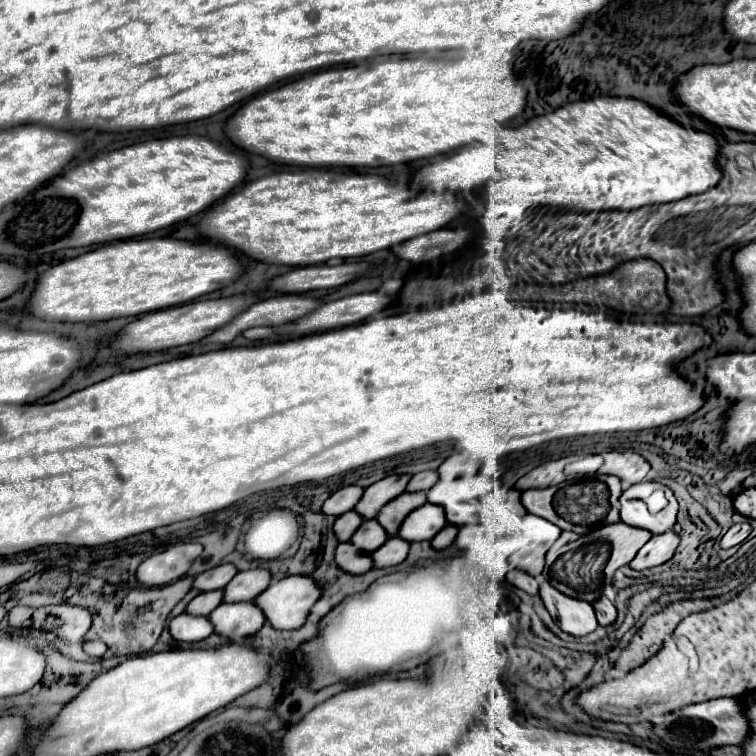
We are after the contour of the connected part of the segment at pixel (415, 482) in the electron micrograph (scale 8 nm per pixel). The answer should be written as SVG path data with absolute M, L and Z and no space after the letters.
M426 470L426 472L420 472L420 474L414 474L412 480L408 482L408 488L406 490L430 490L438 480L438 472L434 470Z

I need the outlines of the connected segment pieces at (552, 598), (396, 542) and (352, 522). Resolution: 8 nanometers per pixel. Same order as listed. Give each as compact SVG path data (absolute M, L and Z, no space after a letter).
M544 578L540 584L540 596L548 612L560 622L560 628L572 636L584 636L598 628L594 608L590 602L562 594L550 584L550 578Z
M398 536L388 538L388 542L384 546L380 546L376 552L372 552L374 566L376 568L386 568L386 566L400 564L406 558L408 548L410 548L410 544L404 542L402 538L398 538Z
M350 510L348 514L342 514L336 518L334 522L334 532L336 532L336 538L338 542L344 542L344 540L350 540L352 534L356 532L356 528L362 524L362 516L356 512L356 510Z

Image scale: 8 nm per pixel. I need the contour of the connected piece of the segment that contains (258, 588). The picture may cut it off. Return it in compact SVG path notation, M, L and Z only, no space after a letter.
M252 568L238 572L224 588L224 602L248 602L256 600L270 584L270 572L266 568Z

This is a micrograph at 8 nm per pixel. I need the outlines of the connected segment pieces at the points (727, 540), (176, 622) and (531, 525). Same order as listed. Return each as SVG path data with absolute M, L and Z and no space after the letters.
M748 522L736 524L736 526L732 526L732 528L722 536L720 546L722 546L722 548L732 548L732 546L736 546L736 544L742 544L742 542L750 536L750 532L752 532L752 526L750 526Z
M182 612L170 622L170 634L174 640L180 642L200 642L208 638L212 632L214 626L206 616L192 616L188 612Z
M526 514L522 518L522 536L524 540L530 540L530 542L548 542L548 544L554 544L558 540L558 536L562 534L560 528L556 528L552 522L540 518L540 516L534 516L534 514Z

